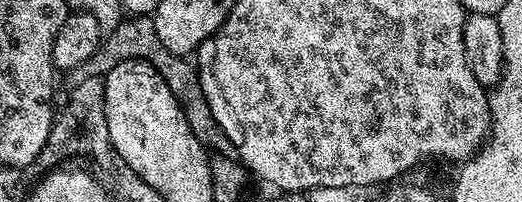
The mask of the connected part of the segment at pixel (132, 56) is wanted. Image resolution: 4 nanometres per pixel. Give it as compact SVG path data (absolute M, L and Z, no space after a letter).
M134 16L124 19L118 27L108 33L89 60L83 62L80 67L68 71L68 83L74 86L87 78L104 77L119 62L127 60L147 61L157 70L161 78L165 78L166 85L177 98L177 102L186 116L186 121L189 122L190 129L204 147L212 148L211 146L226 140L227 136L223 132L225 130L216 109L212 108L204 94L198 69L192 63L190 65L186 57L175 55L171 50L166 49L165 44L157 35L155 22L151 16Z

